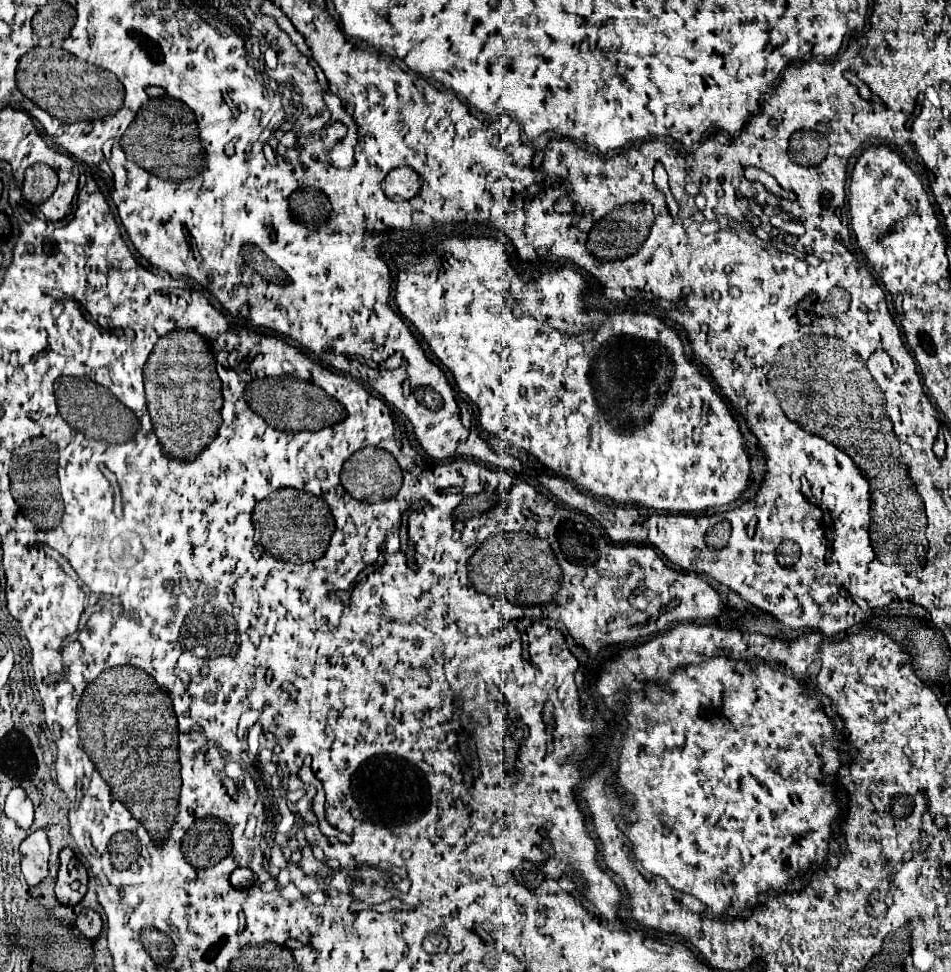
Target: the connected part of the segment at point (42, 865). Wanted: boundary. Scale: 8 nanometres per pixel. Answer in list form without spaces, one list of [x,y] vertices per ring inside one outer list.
[[[45,830],[31,832],[21,842],[21,870],[29,886],[37,886],[47,878],[47,862],[49,862],[49,838]]]

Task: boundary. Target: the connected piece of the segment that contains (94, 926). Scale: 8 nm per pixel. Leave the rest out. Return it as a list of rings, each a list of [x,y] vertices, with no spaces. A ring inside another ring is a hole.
[[[81,910],[77,914],[77,920],[75,920],[77,928],[81,934],[85,934],[87,938],[95,938],[99,936],[101,928],[103,928],[103,922],[101,922],[101,916],[95,912],[95,910]]]

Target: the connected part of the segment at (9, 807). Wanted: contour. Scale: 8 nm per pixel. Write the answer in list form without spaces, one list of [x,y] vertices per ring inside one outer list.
[[[21,786],[11,788],[11,792],[7,794],[5,814],[13,818],[23,830],[29,830],[29,826],[33,824],[33,802],[29,800]]]

